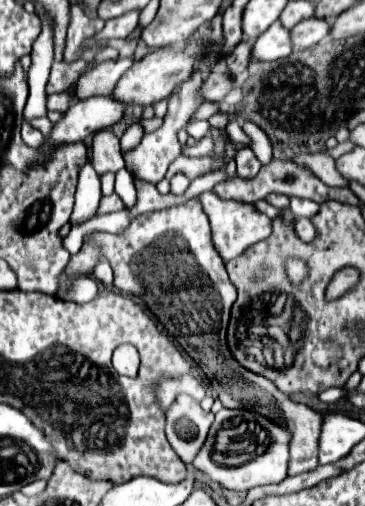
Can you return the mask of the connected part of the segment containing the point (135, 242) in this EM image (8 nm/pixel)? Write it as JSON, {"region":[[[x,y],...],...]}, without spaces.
{"region":[[[199,197],[168,210],[140,214],[122,236],[104,232],[88,234],[82,250],[70,258],[66,272],[90,274],[100,254],[108,258],[114,270],[114,286],[122,292],[134,292],[146,300],[150,312],[168,328],[176,342],[212,380],[212,386],[226,408],[254,410],[278,424],[284,424],[292,432],[288,464],[290,476],[310,472],[318,466],[318,440],[324,416],[304,404],[288,400],[288,396],[276,390],[270,380],[240,368],[240,364],[230,358],[232,354],[226,346],[226,328],[230,308],[236,300],[236,288],[228,280],[224,260],[212,244],[212,230]]]}

